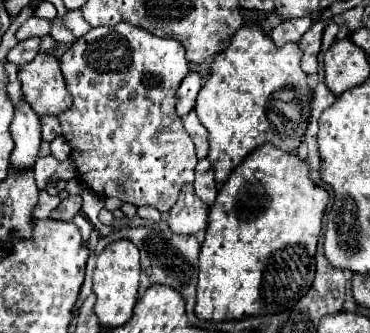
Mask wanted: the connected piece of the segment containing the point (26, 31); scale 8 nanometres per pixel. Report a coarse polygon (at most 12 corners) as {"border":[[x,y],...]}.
{"border":[[30,16],[16,32],[18,40],[42,38],[50,32],[50,20]]}

